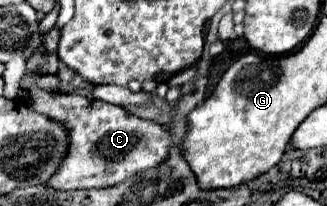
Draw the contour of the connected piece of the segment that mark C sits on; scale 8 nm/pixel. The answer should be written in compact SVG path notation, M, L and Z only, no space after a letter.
M31 86L27 100L35 112L67 124L69 128L69 152L61 162L61 168L51 176L49 184L55 190L81 190L81 188L107 188L123 182L131 174L155 168L161 164L171 146L171 136L165 126L143 120L131 114L125 106L115 106L103 100L89 100L79 94L61 94Z

